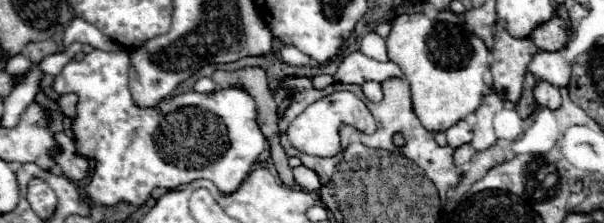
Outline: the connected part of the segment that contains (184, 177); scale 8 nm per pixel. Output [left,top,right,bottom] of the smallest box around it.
[53,50,265,206]

